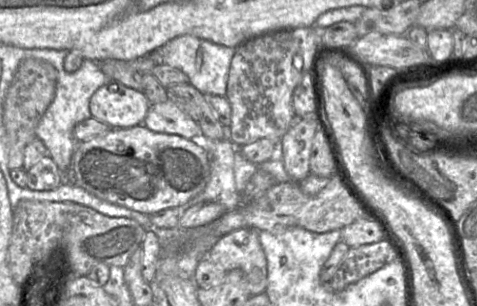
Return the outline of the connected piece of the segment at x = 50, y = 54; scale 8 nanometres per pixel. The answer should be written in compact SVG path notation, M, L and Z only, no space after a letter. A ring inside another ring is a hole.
M36 48L28 51L32 52L23 54L48 65L56 74L56 92L53 104L44 115L38 128L38 140L42 142L49 159L63 173L63 183L72 183L72 155L76 147L72 130L77 123L92 117L89 108L92 95L111 80L100 70L99 64L92 60L84 60L75 72L66 72L63 67L64 59L69 53L66 50Z

